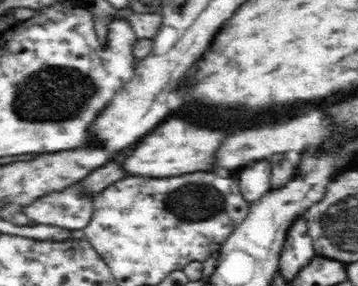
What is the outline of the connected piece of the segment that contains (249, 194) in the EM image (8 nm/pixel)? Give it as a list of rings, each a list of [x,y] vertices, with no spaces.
[[[264,159],[260,163],[248,165],[248,169],[244,169],[244,171],[237,171],[240,175],[238,188],[240,188],[240,194],[246,202],[256,203],[272,190],[270,186],[271,167],[272,164]]]

